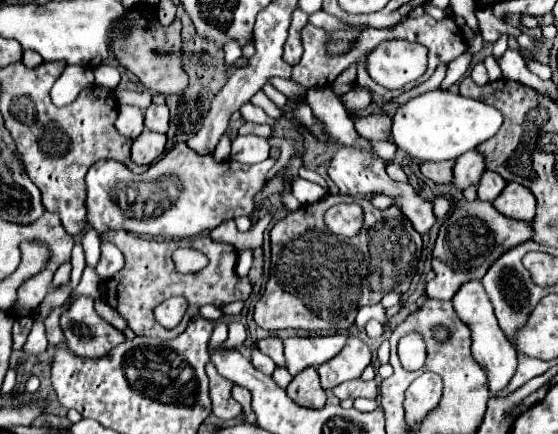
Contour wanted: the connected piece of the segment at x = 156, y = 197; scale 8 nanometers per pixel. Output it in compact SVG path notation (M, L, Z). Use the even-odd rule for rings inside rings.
M185 142L175 144L147 172L133 174L115 160L99 160L87 172L87 220L99 232L127 230L141 236L191 238L213 230L221 222L253 212L253 196L263 190L267 172L275 166L273 158L243 166L227 160L217 164L213 156L199 156Z

